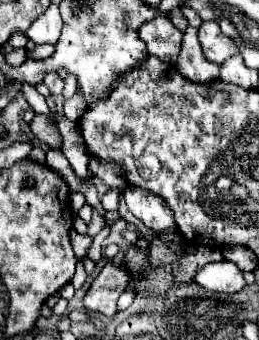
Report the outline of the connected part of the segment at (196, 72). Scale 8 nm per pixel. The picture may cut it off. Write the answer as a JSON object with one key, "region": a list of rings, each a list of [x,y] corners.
{"region":[[[189,27],[183,35],[183,47],[181,47],[175,67],[185,79],[193,83],[209,83],[209,81],[219,79],[219,65],[209,63],[205,59],[195,27]]]}

